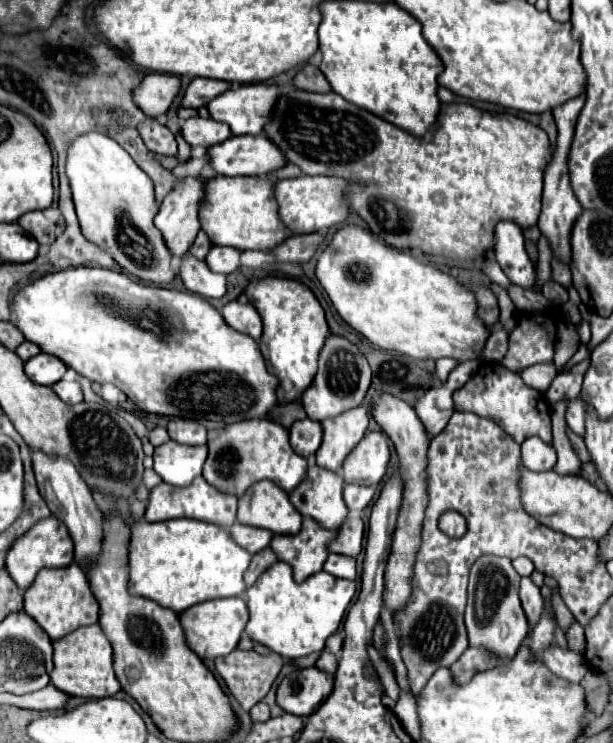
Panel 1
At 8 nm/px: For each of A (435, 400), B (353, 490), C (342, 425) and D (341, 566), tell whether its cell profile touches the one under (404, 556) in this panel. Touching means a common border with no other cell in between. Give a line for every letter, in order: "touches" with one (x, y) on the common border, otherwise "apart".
A: touches (421, 422)
B: apart
C: touches (371, 414)
D: apart

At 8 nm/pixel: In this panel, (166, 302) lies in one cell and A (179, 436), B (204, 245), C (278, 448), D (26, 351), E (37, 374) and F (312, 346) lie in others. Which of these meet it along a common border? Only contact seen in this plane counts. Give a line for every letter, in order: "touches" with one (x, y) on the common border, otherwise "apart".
A: touches (187, 418)
B: apart
C: touches (241, 421)
D: touches (34, 343)
E: touches (56, 357)
F: touches (269, 371)

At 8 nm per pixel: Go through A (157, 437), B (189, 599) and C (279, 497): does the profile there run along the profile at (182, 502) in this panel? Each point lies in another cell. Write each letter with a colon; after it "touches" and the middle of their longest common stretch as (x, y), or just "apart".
A: apart
B: touches (186, 517)
C: touches (237, 508)

